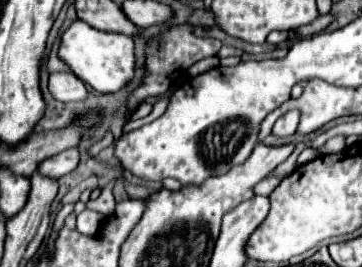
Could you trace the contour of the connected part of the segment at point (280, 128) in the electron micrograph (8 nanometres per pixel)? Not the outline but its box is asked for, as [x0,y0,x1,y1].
[273,111,299,137]

